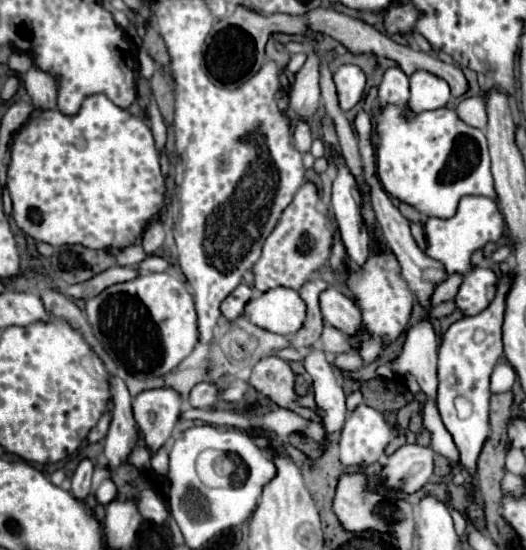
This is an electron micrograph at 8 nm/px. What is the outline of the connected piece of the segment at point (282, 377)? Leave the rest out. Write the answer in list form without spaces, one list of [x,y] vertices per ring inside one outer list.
[[[279,357],[261,359],[253,367],[249,383],[279,407],[299,413],[297,393],[295,393],[295,373],[291,371],[287,361]]]

